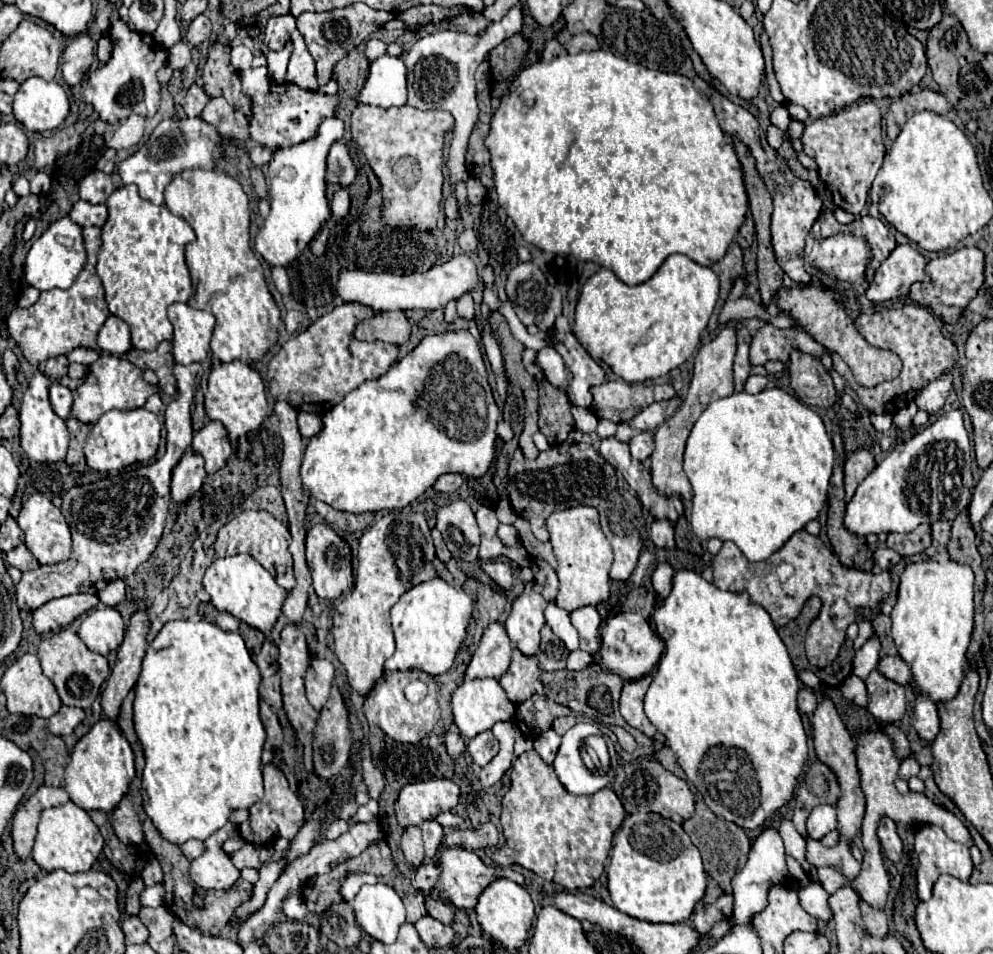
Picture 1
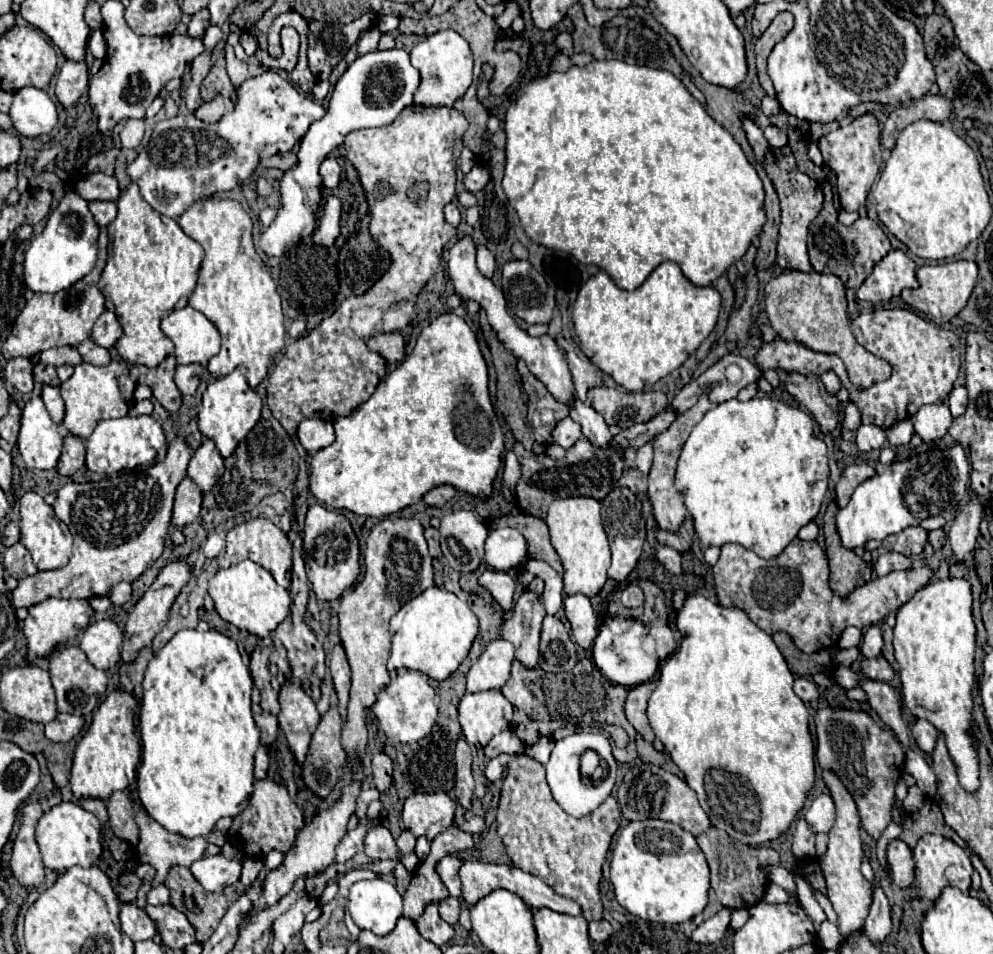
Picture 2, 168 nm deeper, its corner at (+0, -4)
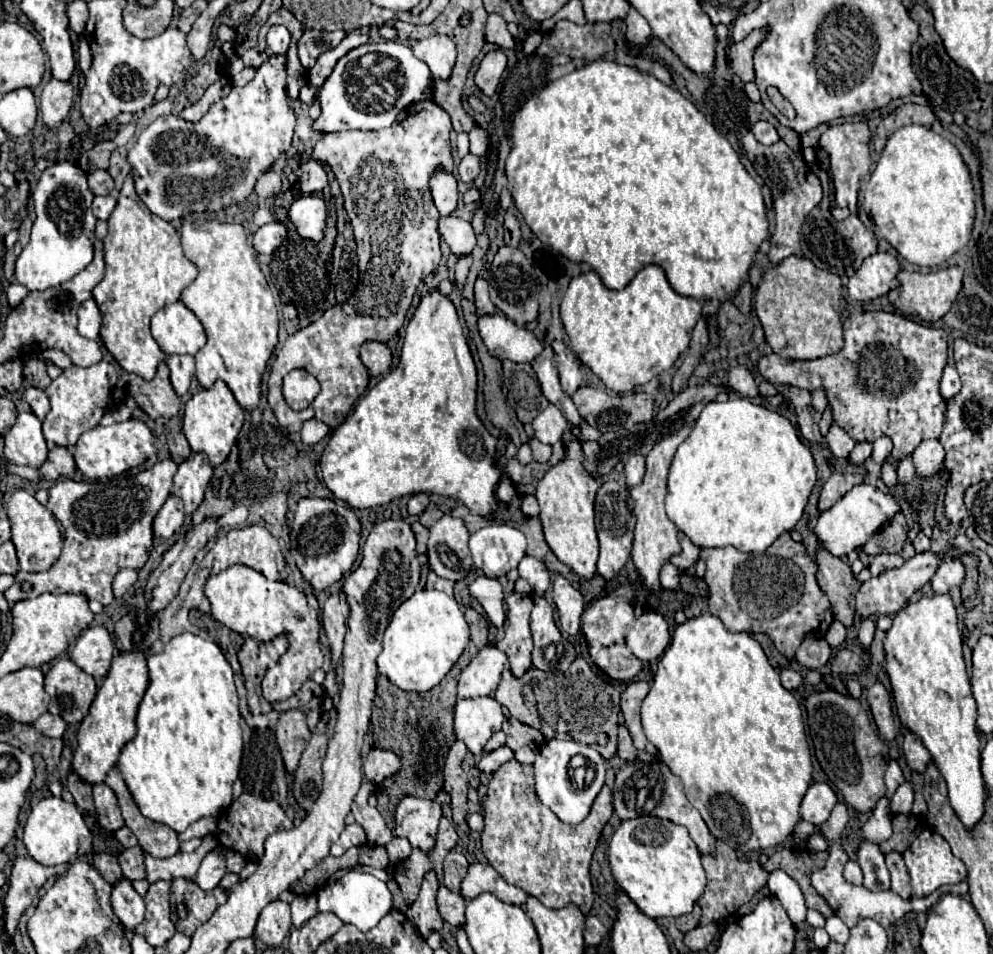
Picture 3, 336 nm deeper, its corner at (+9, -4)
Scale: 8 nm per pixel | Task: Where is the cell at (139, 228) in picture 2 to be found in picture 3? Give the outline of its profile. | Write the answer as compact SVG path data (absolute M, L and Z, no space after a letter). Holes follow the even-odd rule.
M133 175L125 177L117 207L113 215L109 217L109 235L105 237L105 277L101 283L93 289L93 299L97 301L101 315L103 315L103 325L101 325L101 339L107 347L107 351L115 357L115 361L127 371L135 373L143 379L153 379L157 365L165 359L165 353L157 345L157 341L151 335L149 321L151 317L165 307L167 303L173 303L179 299L181 291L197 277L197 267L183 255L179 233L161 217L153 215L145 203L139 199L133 187Z

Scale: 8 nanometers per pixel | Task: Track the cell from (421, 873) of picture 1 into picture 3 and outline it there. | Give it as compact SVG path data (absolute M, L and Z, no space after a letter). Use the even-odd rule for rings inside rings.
M449 851L447 857L445 857L445 863L443 863L443 883L445 883L445 887L449 887L453 893L457 893L461 889L461 881L467 875L467 867L469 867L469 863L461 853Z

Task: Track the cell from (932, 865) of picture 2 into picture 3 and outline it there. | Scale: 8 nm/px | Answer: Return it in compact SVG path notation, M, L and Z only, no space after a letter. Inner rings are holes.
M931 829L921 831L917 835L917 839L911 843L911 847L903 853L903 857L905 857L905 863L907 863L909 875L911 875L913 893L917 897L927 897L929 893L937 891L943 885L955 885L955 883L961 883L961 881L967 879L967 867L951 853L947 841Z

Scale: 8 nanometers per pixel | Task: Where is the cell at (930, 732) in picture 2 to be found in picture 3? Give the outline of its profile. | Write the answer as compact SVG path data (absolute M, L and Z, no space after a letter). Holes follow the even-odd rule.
M907 733L905 735L903 755L905 755L905 761L907 761L909 769L911 771L917 771L917 773L923 773L925 767L929 765L929 761L931 761L929 751L923 747L923 743L913 733Z

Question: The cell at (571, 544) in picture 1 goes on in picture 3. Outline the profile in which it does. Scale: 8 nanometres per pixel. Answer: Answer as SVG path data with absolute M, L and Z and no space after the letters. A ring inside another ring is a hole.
M571 425L569 439L565 443L565 457L557 465L553 465L545 473L545 477L537 483L535 497L541 507L539 519L543 523L545 539L551 551L557 555L559 561L569 565L583 579L591 579L597 571L599 543L595 533L595 519L593 519L593 501L597 489L599 489L599 481L583 469L581 431L579 427Z

